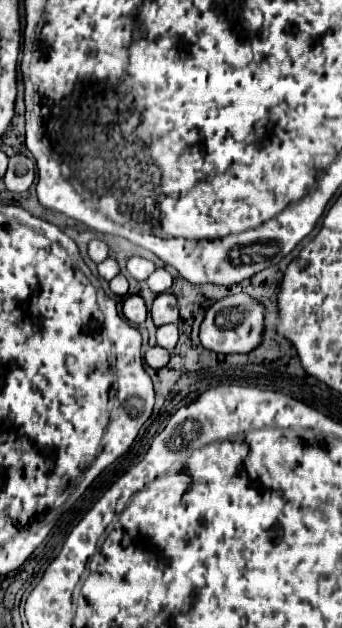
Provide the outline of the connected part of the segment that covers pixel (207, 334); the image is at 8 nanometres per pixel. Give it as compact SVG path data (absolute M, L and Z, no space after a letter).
M229 294L217 300L201 322L201 344L219 354L249 354L263 342L265 306L249 294Z

